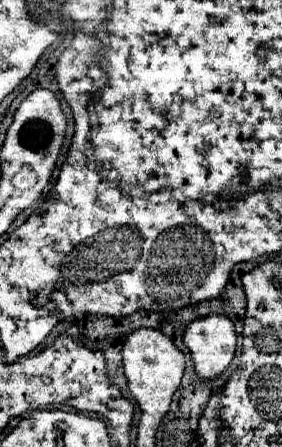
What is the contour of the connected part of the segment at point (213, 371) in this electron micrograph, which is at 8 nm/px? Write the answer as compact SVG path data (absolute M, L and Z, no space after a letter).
M207 315L195 319L183 335L185 345L191 351L191 359L199 379L217 379L233 361L237 345L235 325L225 315Z

